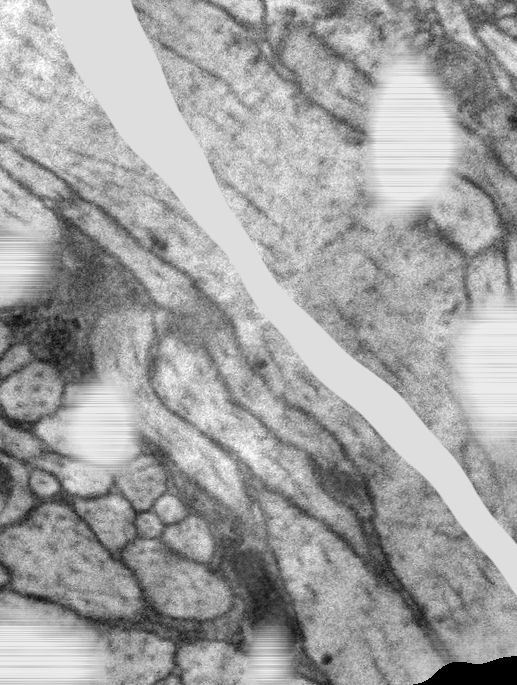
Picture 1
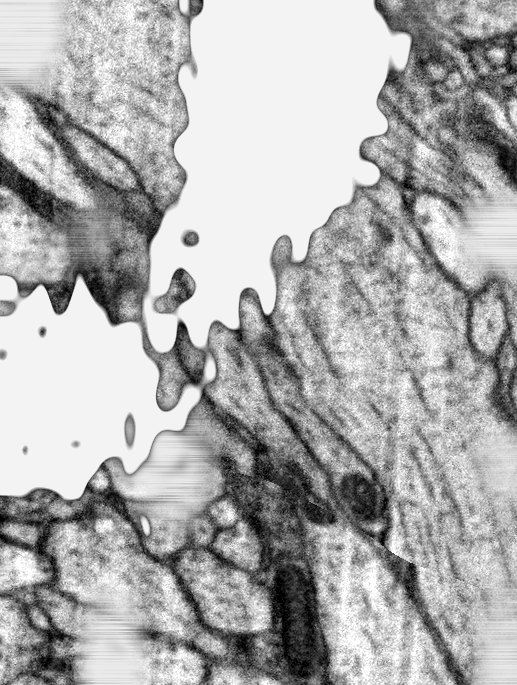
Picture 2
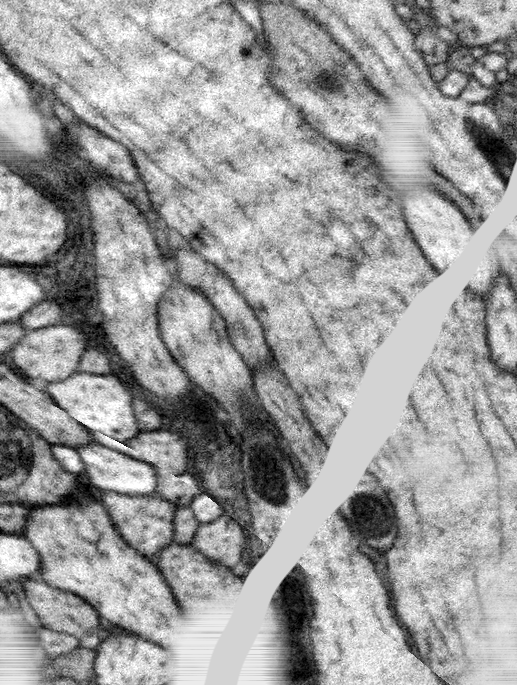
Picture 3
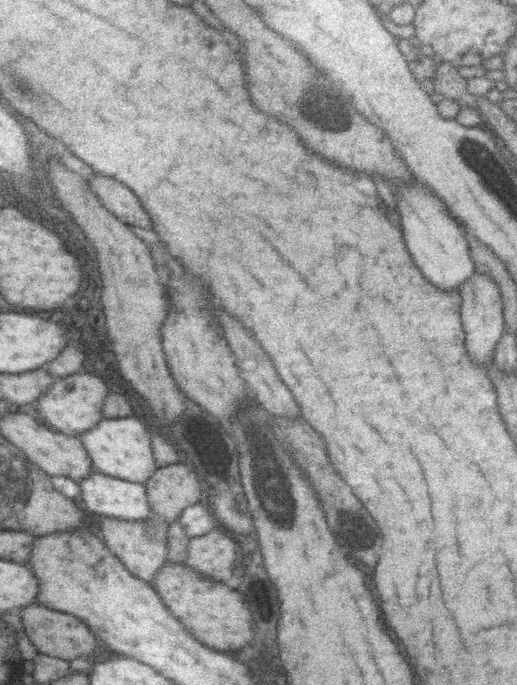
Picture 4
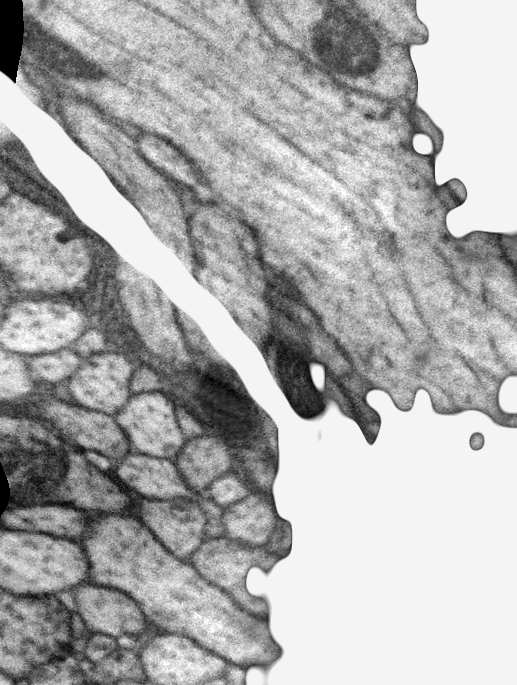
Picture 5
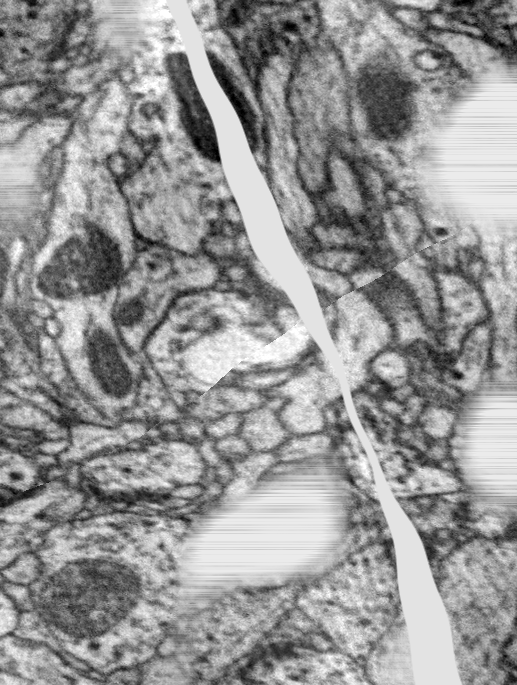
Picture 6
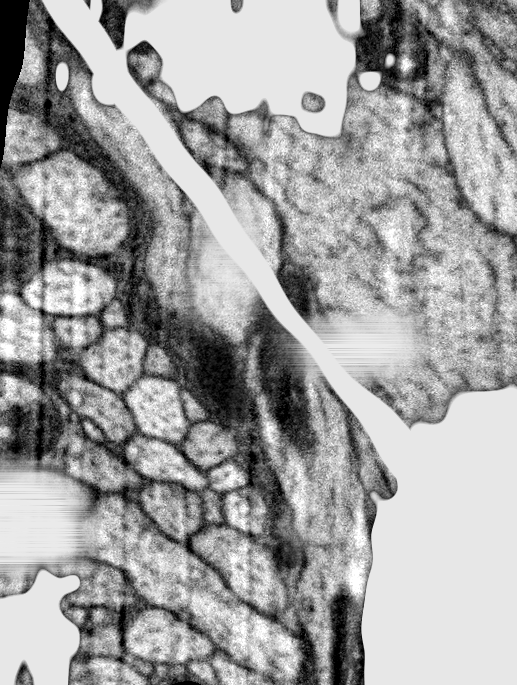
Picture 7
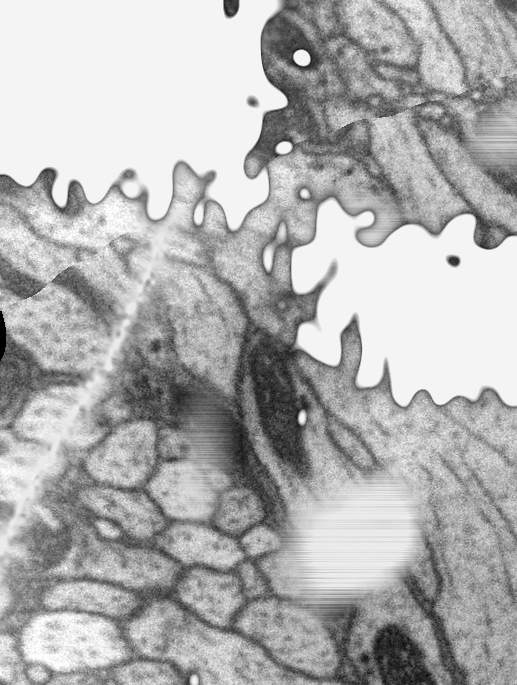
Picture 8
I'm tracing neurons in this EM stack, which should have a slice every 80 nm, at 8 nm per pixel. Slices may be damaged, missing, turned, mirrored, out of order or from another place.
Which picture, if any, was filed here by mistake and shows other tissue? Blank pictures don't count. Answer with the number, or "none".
6

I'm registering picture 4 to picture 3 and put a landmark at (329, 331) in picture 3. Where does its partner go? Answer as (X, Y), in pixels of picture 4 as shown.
(344, 364)

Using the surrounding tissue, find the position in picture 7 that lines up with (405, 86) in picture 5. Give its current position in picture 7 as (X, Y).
(445, 103)

